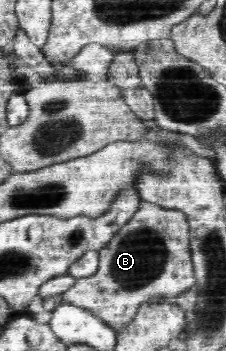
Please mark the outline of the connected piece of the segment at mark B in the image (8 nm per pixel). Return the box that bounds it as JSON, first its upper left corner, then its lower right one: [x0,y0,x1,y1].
[61,200,196,332]

